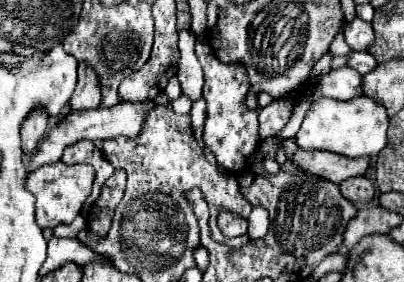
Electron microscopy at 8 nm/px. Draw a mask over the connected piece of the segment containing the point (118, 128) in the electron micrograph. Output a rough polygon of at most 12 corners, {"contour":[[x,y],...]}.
{"contour":[[154,103],[70,113],[46,133],[26,171],[60,161],[82,139],[136,137]]}

